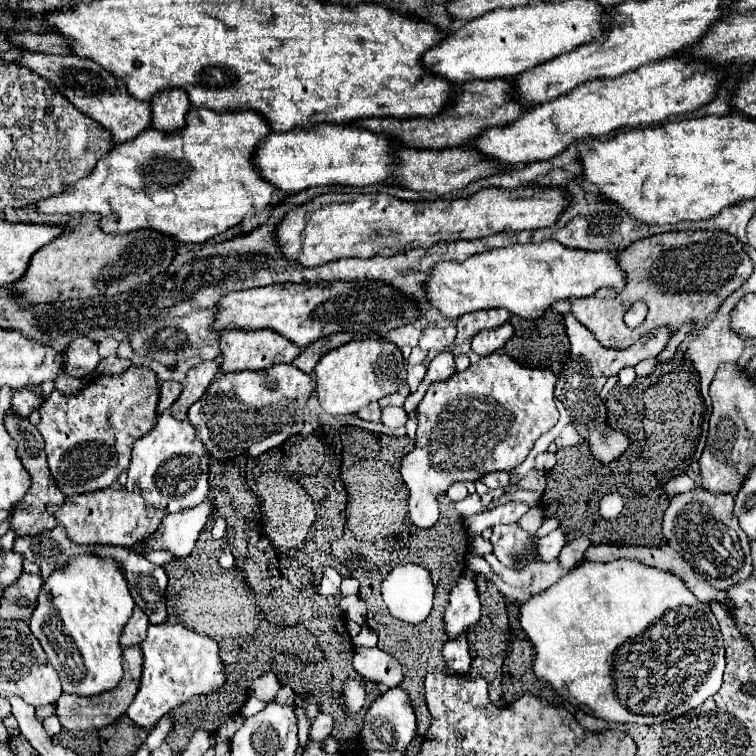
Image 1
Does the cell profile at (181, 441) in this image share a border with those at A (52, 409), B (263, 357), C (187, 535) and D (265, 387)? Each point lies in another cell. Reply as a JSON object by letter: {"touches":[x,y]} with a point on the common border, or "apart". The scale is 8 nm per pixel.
{"A":{"touches":[137,439]},"B":"apart","C":{"touches":[186,508]},"D":{"touches":[198,437]}}

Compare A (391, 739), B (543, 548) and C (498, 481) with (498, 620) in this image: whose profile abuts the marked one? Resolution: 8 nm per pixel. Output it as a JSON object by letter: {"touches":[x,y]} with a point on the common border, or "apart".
{"A":"apart","B":"apart","C":"apart"}

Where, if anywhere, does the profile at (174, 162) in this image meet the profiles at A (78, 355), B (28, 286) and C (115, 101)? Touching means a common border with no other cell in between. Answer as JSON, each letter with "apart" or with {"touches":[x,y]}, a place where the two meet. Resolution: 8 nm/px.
{"A":"apart","B":{"touches":[128,231]},"C":{"touches":[134,137]}}

